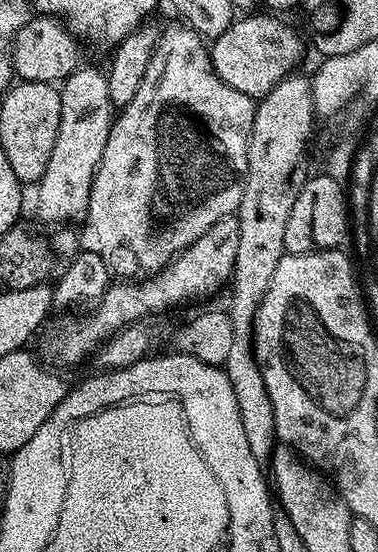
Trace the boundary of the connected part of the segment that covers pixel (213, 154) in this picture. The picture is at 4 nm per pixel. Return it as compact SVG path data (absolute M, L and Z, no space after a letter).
M174 21L169 28L162 30L157 36L157 44L151 53L151 65L147 65L147 73L143 73L143 81L139 81L139 89L135 98L125 107L120 108L119 114L113 120L113 128L109 130L107 145L103 149L103 157L99 161L97 171L93 175L91 197L89 198L89 214L87 224L93 230L93 243L102 261L109 267L110 276L121 281L144 281L151 275L157 274L169 266L181 252L188 249L203 233L215 225L223 217L234 214L243 197L243 185L247 173L247 145L253 118L257 112L255 101L247 93L239 93L239 89L231 89L213 68L206 40L200 37L192 28L181 21Z

